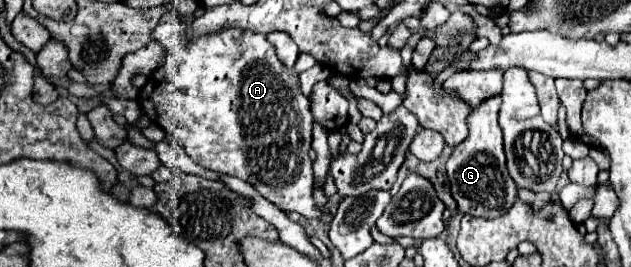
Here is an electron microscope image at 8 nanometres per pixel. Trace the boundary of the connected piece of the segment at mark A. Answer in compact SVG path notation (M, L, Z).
M184 21L158 23L152 31L152 39L162 43L168 55L162 67L148 77L138 93L138 103L144 113L166 133L174 135L176 143L194 163L248 181L262 197L278 205L282 211L296 211L308 219L330 223L332 215L318 211L312 199L314 177L312 159L308 157L312 143L312 113L310 101L300 91L298 75L278 61L274 45L270 45L264 35L242 29L222 29L220 33L194 37L184 45L182 33L188 29L186 25L188 23Z

